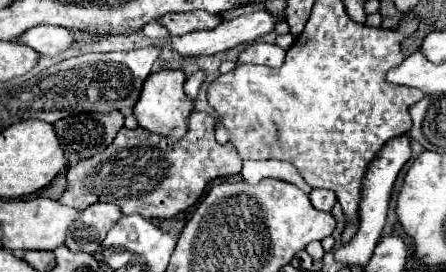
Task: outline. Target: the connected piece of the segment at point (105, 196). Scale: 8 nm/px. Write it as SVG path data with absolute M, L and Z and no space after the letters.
M192 113L190 115L190 129L180 141L166 141L166 137L160 137L156 133L150 133L142 127L138 129L120 129L114 141L100 153L78 161L76 165L70 165L66 169L66 191L58 199L62 205L74 207L78 211L84 211L86 207L94 203L114 203L122 209L124 215L138 213L144 219L170 219L178 215L180 211L186 211L192 207L208 187L208 183L216 177L228 177L234 173L240 173L242 159L236 153L236 147L232 143L220 145L214 137L216 121L208 113Z

